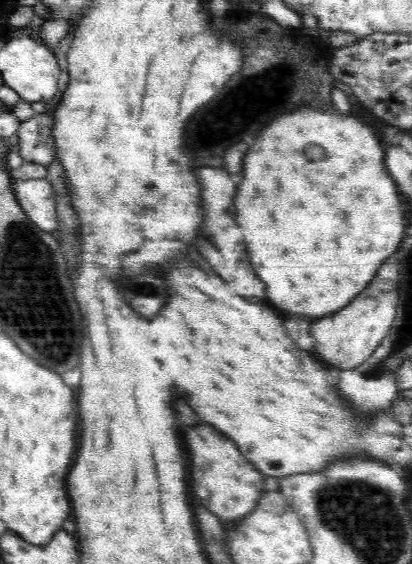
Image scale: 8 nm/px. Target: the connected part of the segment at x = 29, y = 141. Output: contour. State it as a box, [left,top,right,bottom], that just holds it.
[18,112,56,167]

